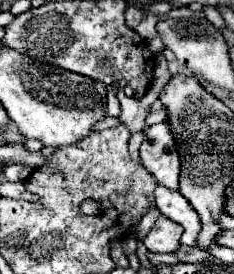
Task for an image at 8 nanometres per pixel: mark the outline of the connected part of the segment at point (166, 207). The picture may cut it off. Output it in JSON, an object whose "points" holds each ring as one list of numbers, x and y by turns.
{"points":[[162,185,156,187,154,197,156,197,156,205,162,211,162,215,166,215,168,219,172,219,174,223,184,227,184,233,182,233,180,241,184,245,192,247,194,241,196,241,198,229,200,229,200,221,198,221,196,211,192,209,192,205,178,191,170,191]]}

